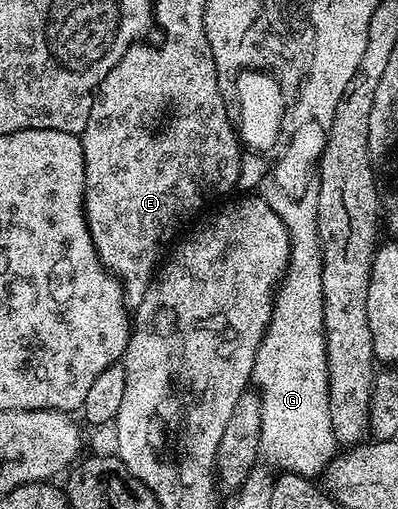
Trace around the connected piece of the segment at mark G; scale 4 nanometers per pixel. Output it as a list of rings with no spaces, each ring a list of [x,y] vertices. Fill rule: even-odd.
[[[317,232],[310,234],[310,270],[297,270],[296,266],[287,267],[282,275],[281,289],[314,290],[314,299],[311,302],[285,302],[282,296],[275,297],[270,323],[256,352],[252,382],[262,399],[258,445],[261,461],[279,466],[277,469],[282,472],[305,475],[310,472],[306,470],[325,471],[340,450],[330,411],[322,253]]]

